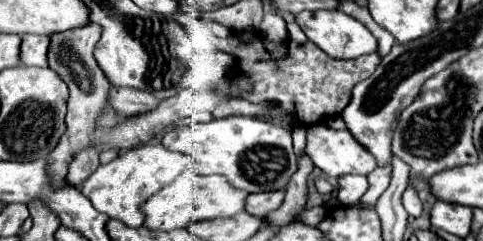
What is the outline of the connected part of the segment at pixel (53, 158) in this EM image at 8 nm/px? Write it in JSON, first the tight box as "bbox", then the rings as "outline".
{"bbox":[47,23,107,187],"outline":[[[89,23],[87,27],[81,27],[79,31],[65,31],[63,35],[51,35],[51,47],[49,47],[49,67],[67,83],[69,87],[69,101],[67,101],[67,115],[65,115],[65,125],[67,133],[61,137],[59,145],[51,155],[47,155],[47,175],[53,181],[53,187],[63,187],[65,185],[65,175],[71,159],[89,143],[89,135],[95,129],[95,123],[99,115],[105,109],[107,103],[107,77],[99,69],[93,49],[95,43],[101,37],[101,27],[95,23]]]}

